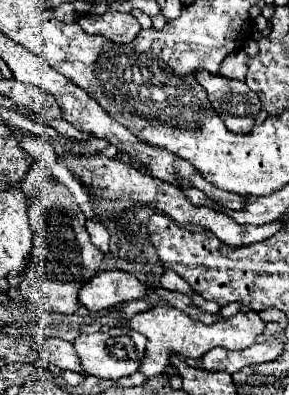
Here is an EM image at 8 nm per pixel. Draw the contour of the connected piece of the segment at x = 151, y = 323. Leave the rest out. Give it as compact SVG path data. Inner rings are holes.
M153 306L141 314L135 314L129 320L129 328L147 336L147 354L143 358L139 372L143 372L147 378L151 378L151 376L165 372L165 368L169 364L169 354L181 354L185 358L201 358L215 346L223 346L223 348L231 348L231 350L247 348L263 332L265 322L259 318L259 314L255 310L249 310L245 314L239 312L231 318L223 318L223 320L207 326L207 324L191 320L185 312L181 312L173 306Z

